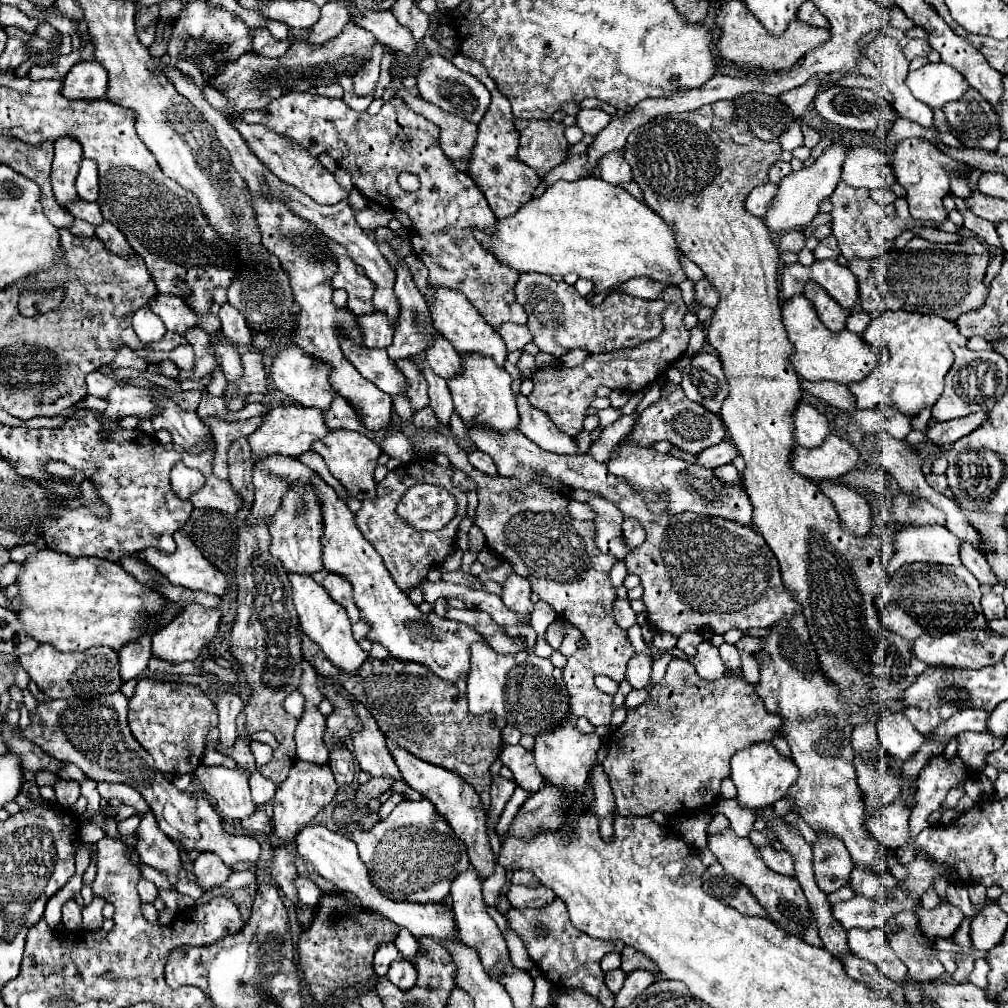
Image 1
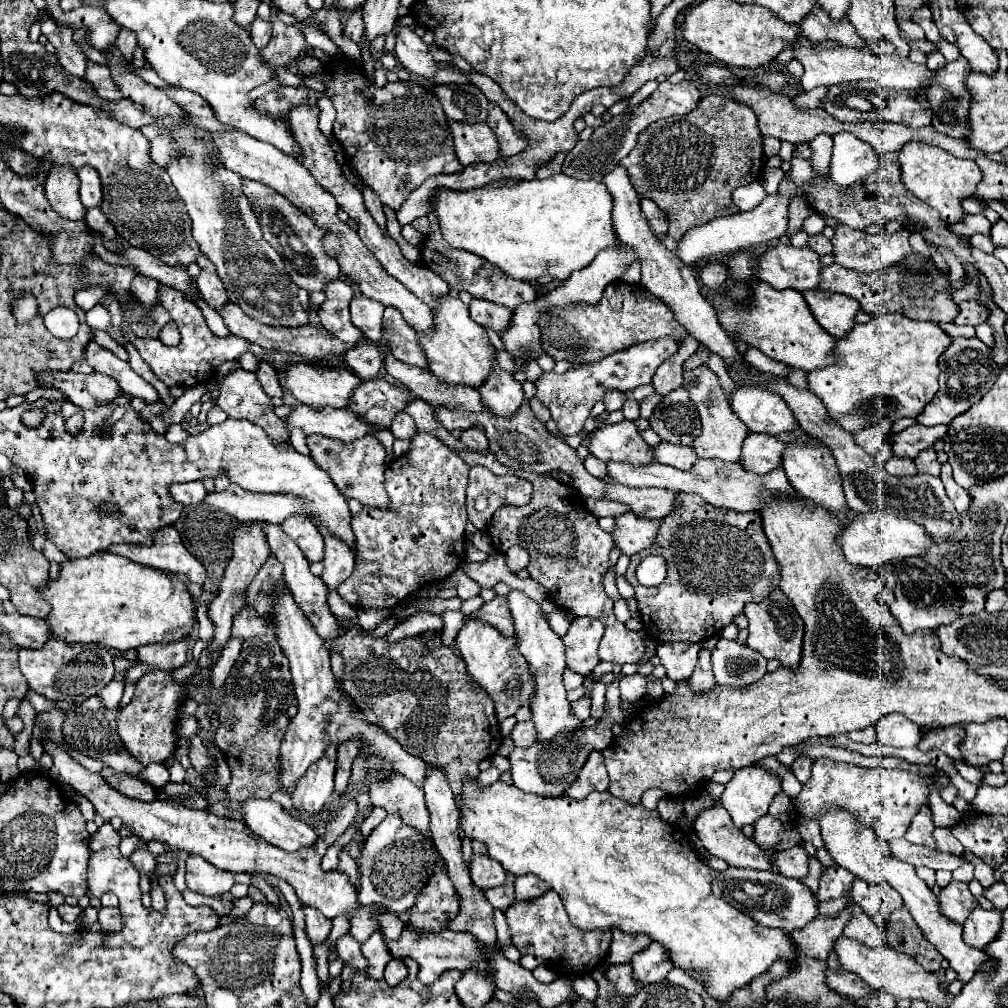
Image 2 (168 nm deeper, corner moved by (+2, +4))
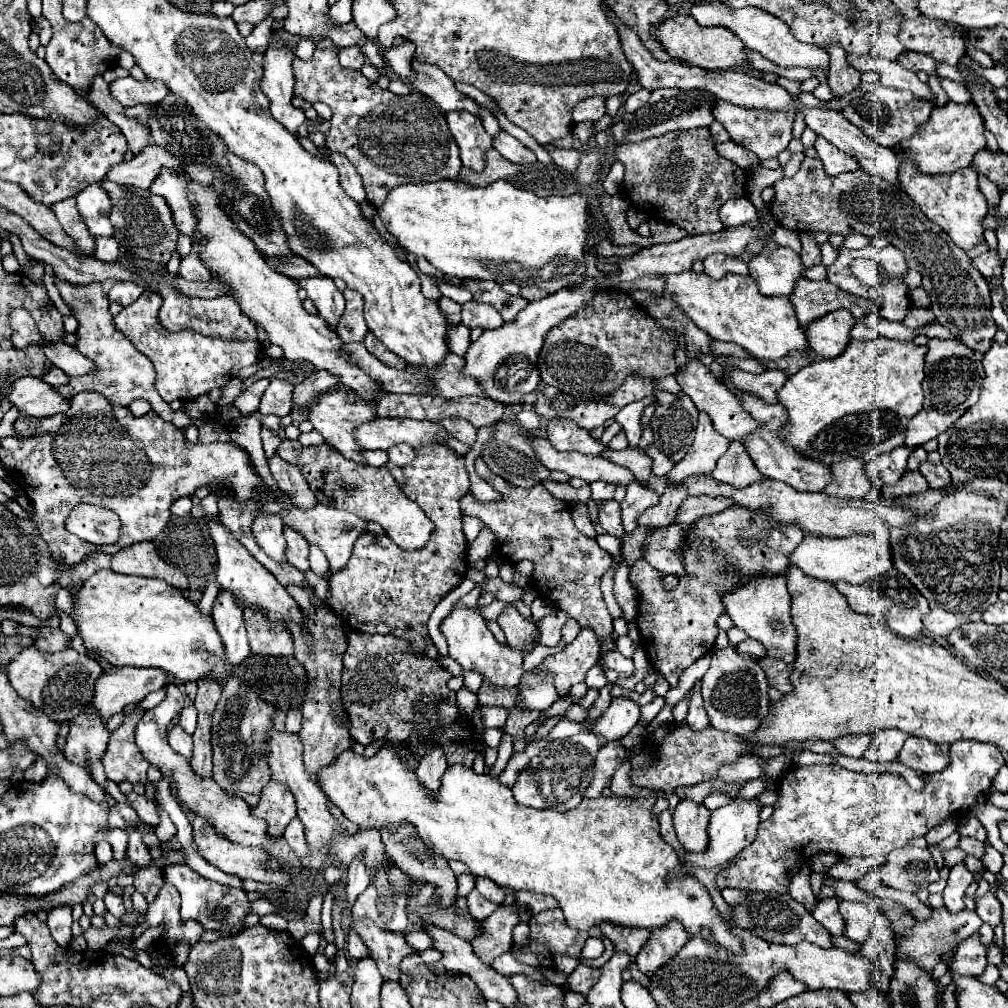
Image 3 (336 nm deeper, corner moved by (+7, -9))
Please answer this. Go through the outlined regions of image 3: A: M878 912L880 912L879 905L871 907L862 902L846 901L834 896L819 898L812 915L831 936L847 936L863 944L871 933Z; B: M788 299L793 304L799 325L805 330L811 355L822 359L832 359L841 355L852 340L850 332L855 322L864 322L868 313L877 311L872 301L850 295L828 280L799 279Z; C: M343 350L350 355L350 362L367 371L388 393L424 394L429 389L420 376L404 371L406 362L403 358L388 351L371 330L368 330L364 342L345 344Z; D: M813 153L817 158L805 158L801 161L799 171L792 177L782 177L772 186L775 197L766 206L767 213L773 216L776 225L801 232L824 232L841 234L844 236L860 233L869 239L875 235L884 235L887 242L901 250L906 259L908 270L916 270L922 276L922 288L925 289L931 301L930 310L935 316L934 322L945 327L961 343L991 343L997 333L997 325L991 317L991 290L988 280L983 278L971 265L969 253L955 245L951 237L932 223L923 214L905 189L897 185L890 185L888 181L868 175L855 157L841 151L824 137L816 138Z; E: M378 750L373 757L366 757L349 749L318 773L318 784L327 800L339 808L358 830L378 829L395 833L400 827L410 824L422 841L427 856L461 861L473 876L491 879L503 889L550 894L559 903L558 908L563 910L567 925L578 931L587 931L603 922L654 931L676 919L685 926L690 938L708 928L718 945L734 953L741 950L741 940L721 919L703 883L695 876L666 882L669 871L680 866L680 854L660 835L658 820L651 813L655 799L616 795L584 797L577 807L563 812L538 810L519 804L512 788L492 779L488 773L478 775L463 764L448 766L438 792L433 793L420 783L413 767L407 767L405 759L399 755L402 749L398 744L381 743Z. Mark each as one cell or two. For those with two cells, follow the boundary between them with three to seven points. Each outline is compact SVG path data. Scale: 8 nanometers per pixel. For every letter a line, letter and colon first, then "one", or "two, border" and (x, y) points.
A: two, border (837, 898), (838, 912), (842, 916), (844, 924), (844, 935)
B: two, border (856, 321), (846, 308), (839, 308), (811, 321), (803, 329)
C: two, border (364, 342), (364, 346), (382, 362), (403, 370)
D: two, border (817, 157), (823, 169), (829, 175), (860, 168)
E: one

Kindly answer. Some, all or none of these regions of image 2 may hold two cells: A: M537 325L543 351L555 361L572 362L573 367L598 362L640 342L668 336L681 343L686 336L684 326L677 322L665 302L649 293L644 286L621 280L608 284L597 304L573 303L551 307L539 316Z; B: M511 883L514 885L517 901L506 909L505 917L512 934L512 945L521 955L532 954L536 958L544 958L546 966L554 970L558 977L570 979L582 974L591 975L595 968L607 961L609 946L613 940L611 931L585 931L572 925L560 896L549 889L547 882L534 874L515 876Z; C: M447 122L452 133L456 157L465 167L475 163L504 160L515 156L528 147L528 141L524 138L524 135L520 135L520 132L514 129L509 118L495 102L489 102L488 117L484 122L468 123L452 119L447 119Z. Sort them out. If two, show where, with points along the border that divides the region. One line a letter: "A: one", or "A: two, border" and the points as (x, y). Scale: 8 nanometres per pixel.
A: one
B: two, border (549, 889), (533, 900), (517, 901)
C: two, border (485, 121), (496, 138), (499, 158)

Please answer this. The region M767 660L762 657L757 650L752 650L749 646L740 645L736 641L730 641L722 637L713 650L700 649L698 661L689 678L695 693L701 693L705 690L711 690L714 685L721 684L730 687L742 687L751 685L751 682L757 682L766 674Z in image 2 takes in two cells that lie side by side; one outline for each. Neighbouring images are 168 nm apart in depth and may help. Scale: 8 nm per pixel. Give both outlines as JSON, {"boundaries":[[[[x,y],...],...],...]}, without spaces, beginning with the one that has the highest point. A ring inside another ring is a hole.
{"boundaries":[[[[722,637],[719,638],[716,647],[711,650],[711,661],[713,667],[713,677],[717,684],[742,687],[757,682],[766,674],[767,660],[762,657],[757,650],[752,650],[749,646],[740,645],[736,641],[730,641]]],[[[700,649],[698,654],[698,661],[689,678],[695,693],[701,693],[705,690],[711,690],[716,685],[716,679],[713,677],[713,667],[711,661],[711,651]]]]}

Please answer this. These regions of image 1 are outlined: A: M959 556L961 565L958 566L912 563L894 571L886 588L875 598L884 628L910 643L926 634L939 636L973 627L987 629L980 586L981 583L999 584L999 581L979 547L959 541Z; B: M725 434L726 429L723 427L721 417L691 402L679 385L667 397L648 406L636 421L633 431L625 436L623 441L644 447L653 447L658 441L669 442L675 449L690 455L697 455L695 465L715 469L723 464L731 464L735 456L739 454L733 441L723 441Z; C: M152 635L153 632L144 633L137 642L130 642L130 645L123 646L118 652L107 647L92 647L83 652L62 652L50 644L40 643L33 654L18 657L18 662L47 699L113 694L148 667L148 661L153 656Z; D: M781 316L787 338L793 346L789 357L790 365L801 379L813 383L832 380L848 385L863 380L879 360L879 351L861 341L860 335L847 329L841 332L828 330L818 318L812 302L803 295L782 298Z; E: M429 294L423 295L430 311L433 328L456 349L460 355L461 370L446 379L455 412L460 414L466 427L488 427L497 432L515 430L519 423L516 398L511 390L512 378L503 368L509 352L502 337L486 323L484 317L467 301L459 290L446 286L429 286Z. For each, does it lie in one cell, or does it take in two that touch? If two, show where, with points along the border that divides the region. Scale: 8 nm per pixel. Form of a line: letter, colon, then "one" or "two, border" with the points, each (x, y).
A: two, border (961, 565), (971, 573), (980, 583)
B: two, border (723, 441), (705, 447), (697, 455)
C: two, border (118, 652), (119, 679), (121, 684)
D: one
E: two, border (459, 354), (465, 352), (483, 353), (502, 366)

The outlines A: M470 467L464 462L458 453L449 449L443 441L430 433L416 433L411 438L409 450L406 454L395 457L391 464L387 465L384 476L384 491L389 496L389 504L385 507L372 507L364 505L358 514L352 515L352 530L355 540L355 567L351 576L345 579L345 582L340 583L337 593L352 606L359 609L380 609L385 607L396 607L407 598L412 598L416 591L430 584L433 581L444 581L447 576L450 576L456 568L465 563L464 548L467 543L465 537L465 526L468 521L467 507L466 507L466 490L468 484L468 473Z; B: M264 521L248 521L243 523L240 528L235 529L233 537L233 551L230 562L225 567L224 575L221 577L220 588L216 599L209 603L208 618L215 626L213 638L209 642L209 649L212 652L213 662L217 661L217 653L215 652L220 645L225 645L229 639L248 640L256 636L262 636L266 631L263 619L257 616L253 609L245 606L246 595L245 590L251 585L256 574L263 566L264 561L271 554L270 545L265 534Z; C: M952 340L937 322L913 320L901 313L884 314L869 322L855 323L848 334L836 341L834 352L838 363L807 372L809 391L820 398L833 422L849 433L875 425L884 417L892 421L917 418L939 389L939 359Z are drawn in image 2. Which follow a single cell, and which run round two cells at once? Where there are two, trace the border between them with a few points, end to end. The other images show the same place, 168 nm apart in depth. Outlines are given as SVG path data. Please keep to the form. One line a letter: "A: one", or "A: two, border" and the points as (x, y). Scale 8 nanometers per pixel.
A: one
B: two, border (245, 607), (233, 618), (231, 638)
C: one

